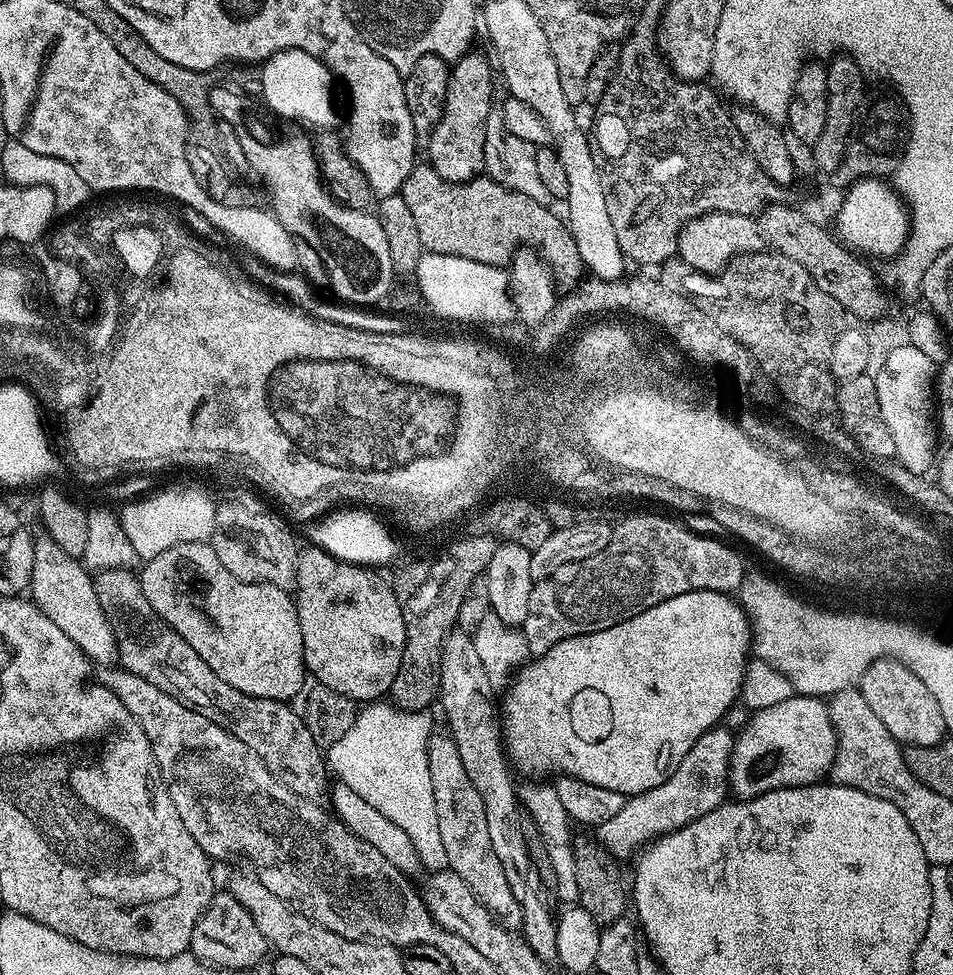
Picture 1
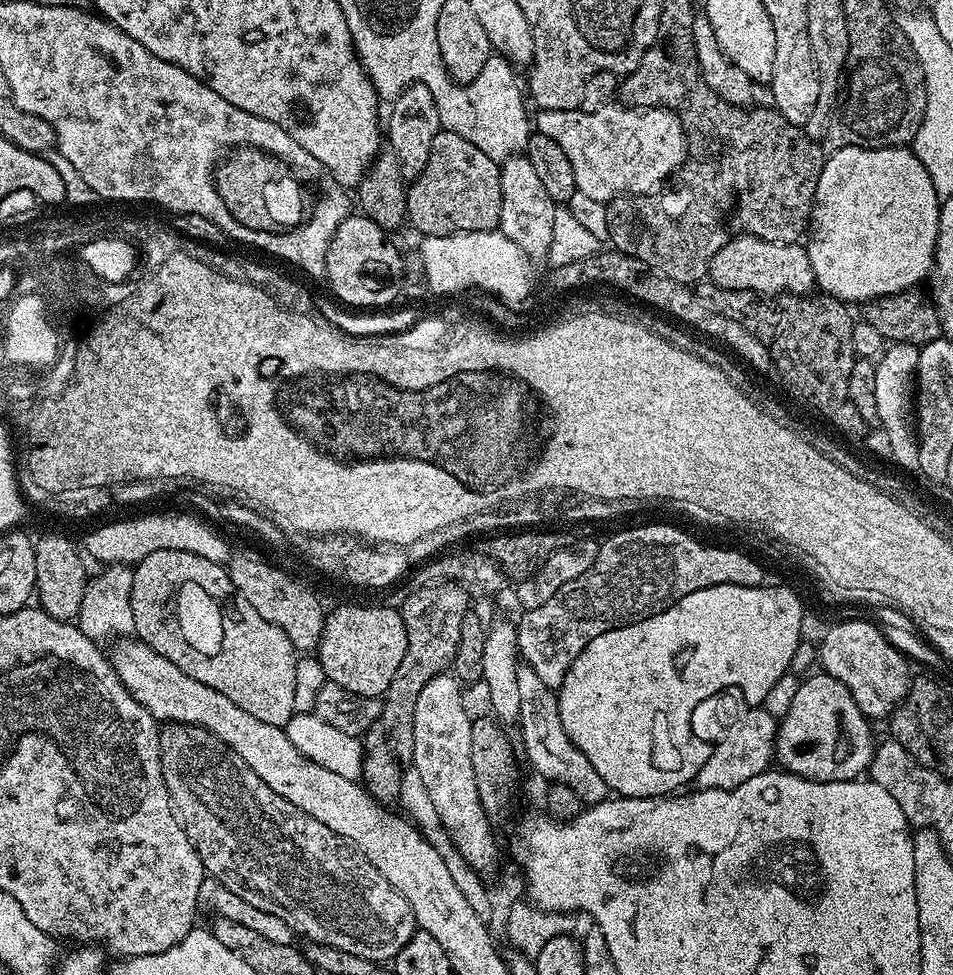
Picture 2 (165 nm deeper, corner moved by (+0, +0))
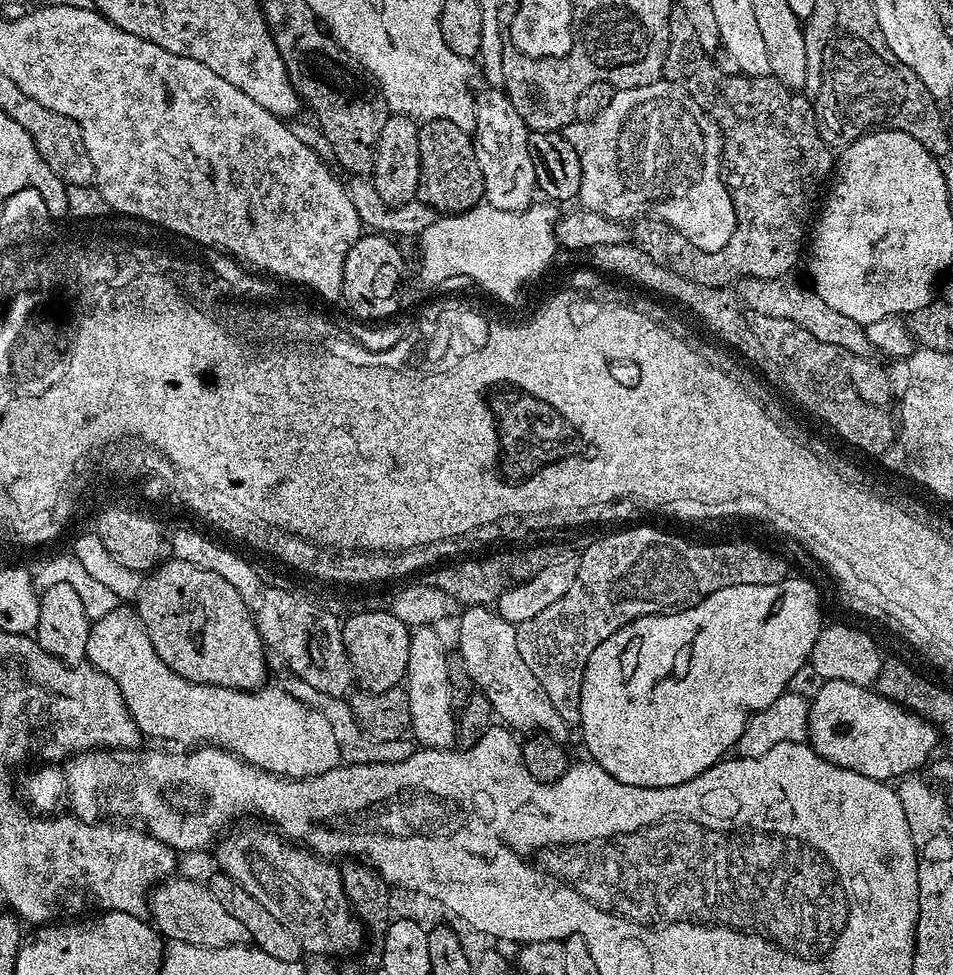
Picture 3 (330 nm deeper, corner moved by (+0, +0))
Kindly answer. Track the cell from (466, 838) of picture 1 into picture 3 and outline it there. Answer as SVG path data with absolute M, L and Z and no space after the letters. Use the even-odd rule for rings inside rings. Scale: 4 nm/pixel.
M417 627L410 642L410 662L406 691L413 737L425 748L452 748L458 740L458 716L452 712L452 684L448 681L449 649L441 643L433 627Z

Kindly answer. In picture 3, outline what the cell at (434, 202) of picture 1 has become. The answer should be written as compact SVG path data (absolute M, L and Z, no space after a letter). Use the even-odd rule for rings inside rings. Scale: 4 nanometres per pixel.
M425 120L418 134L420 181L417 197L438 214L468 212L484 200L482 169L478 167L473 137L449 120Z

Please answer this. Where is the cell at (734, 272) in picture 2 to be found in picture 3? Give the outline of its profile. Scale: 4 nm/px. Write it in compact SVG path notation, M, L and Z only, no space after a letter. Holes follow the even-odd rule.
M753 276L741 279L735 285L734 291L741 303L749 313L764 312L769 317L788 317L789 322L802 326L802 330L810 330L818 342L830 342L838 346L849 357L868 356L873 351L872 346L866 338L866 330L863 324L854 322L854 318L846 318L846 314L838 314L831 306L826 306L822 298L811 287L799 284L788 276L778 278L754 278Z

